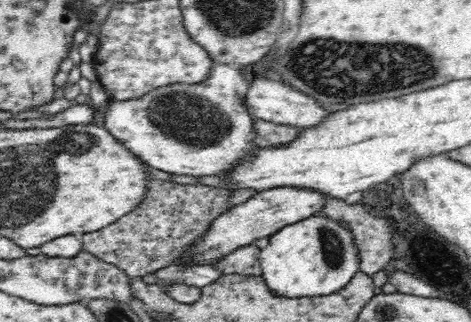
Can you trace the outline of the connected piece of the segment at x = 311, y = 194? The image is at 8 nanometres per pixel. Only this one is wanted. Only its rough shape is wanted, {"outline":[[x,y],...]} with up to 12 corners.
{"outline":[[262,190],[219,215],[187,251],[210,263],[260,237],[319,216],[325,193]]}

